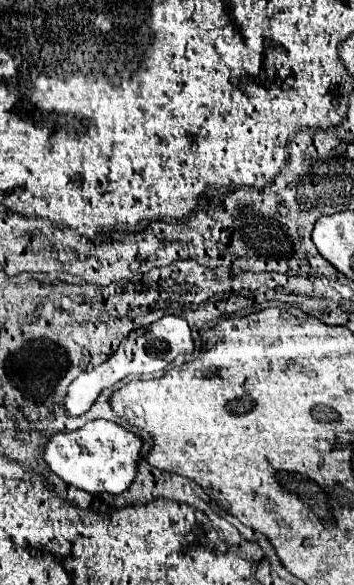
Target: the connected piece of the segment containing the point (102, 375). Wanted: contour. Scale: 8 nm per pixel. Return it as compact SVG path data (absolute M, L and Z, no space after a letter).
M163 315L159 321L151 323L149 327L131 331L127 335L127 339L121 341L119 349L101 367L95 367L93 371L79 375L67 389L65 409L69 415L83 415L89 411L89 407L93 405L93 401L105 387L111 387L113 383L117 383L119 379L129 377L129 375L139 377L139 375L157 373L157 371L165 369L177 355L191 353L191 351L193 351L193 337L191 337L191 329L189 329L187 321L181 317L175 317L175 315Z

